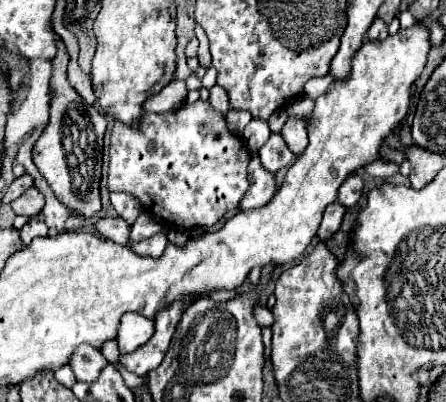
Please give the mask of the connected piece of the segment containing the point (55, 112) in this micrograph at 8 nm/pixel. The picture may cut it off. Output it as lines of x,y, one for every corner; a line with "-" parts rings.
64,42
52,60
52,80
50,80
50,120
42,136
36,140
32,150
32,160
40,174
46,178
48,186
54,190
56,198
68,206
74,214
84,218
94,218
102,210
100,202
100,178
102,178
102,150
106,118
70,86
66,78
68,52

